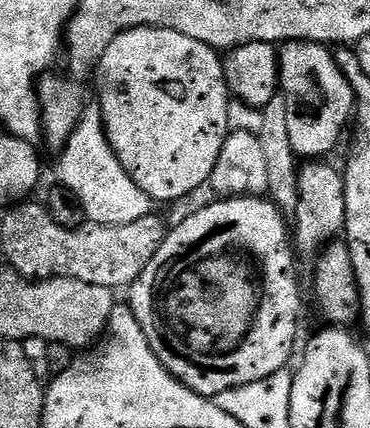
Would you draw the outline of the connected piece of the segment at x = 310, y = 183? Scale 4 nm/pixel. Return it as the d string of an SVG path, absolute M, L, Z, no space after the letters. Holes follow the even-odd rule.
M307 161L298 168L299 200L297 213L293 217L293 243L303 255L311 261L318 260L321 252L332 241L344 234L347 225L345 209L345 175L331 161ZM331 239L331 240L330 240ZM303 250L303 251L302 251Z

